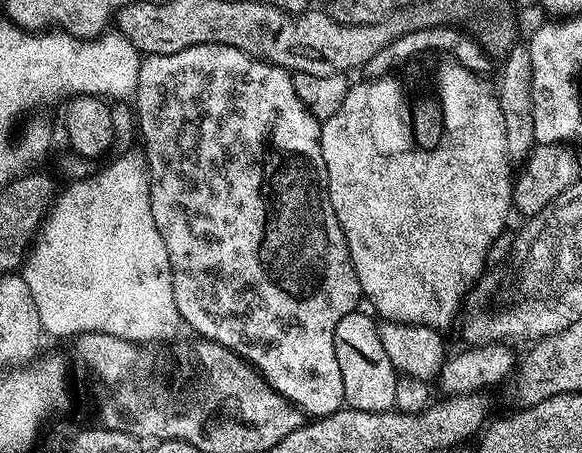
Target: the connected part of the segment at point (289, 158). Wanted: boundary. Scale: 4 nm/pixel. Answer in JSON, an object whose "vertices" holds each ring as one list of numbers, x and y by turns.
{"vertices":[[259,60,259,66,264,68,257,68,259,70,259,76,261,80,257,80,259,84,255,86,255,96,251,96,251,106,235,106,233,108,233,116,235,118,227,118,227,120,215,120,215,118,189,118,189,116,181,116,185,112,175,112,177,108,171,108,171,104,167,104,167,108,161,110,161,100,147,100,147,104,143,106,143,100,141,100,141,110,137,113,137,132,141,137,143,136,143,145,141,145,141,151,144,156,147,157,147,175,151,178,151,209,153,210,153,222,157,222,157,230,161,230,161,238,165,238,165,250,169,250,169,266,171,267,171,285,173,286,173,298,175,299,175,305,179,311,180,321,184,325,187,324,196,332,197,335,203,336,204,341,220,344,226,348,232,348,237,355,246,360,252,368,259,371,260,376,267,381,269,386,273,386,275,390,281,393,292,404,298,405,305,414,310,417,318,418,320,416,328,416,334,412,339,411,344,407,343,402,343,387,341,386,341,366,337,366,337,350,335,349,335,327,337,322,341,322,341,318,345,318,345,314,356,311,361,304,361,293,359,290,359,279,357,274,353,270,353,262,351,261,351,255,347,249,347,243,345,242,345,234,341,230,341,226,337,222,337,214,333,214,333,206,331,205,331,199,327,193,327,171,325,170,325,158,323,157,323,151,321,150,321,121,310,112,310,110,303,104,301,98,297,96,297,91,294,89,294,82,292,80,292,73,288,69,277,66,276,64,268,64,266,60]]}

